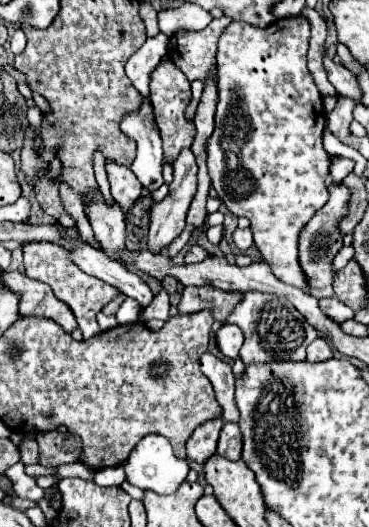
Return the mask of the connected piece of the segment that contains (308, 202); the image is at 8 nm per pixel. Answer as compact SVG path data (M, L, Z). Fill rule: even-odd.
M302 16L276 20L268 28L256 28L246 22L232 22L218 42L218 110L216 128L208 140L208 174L218 198L234 216L250 220L254 244L274 276L290 286L308 290L306 276L298 264L298 234L306 222L328 200L326 176L330 156L322 146L326 114L322 94L318 92L308 68L306 52L310 24Z

